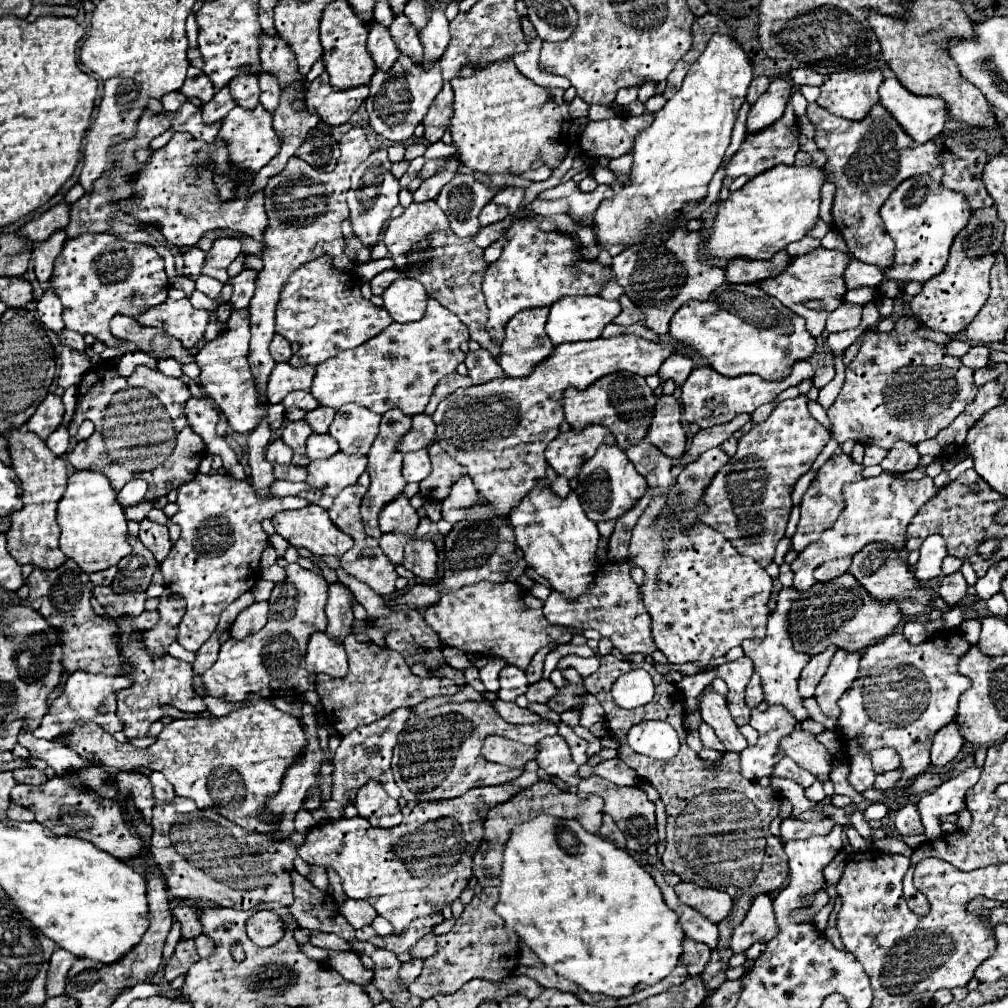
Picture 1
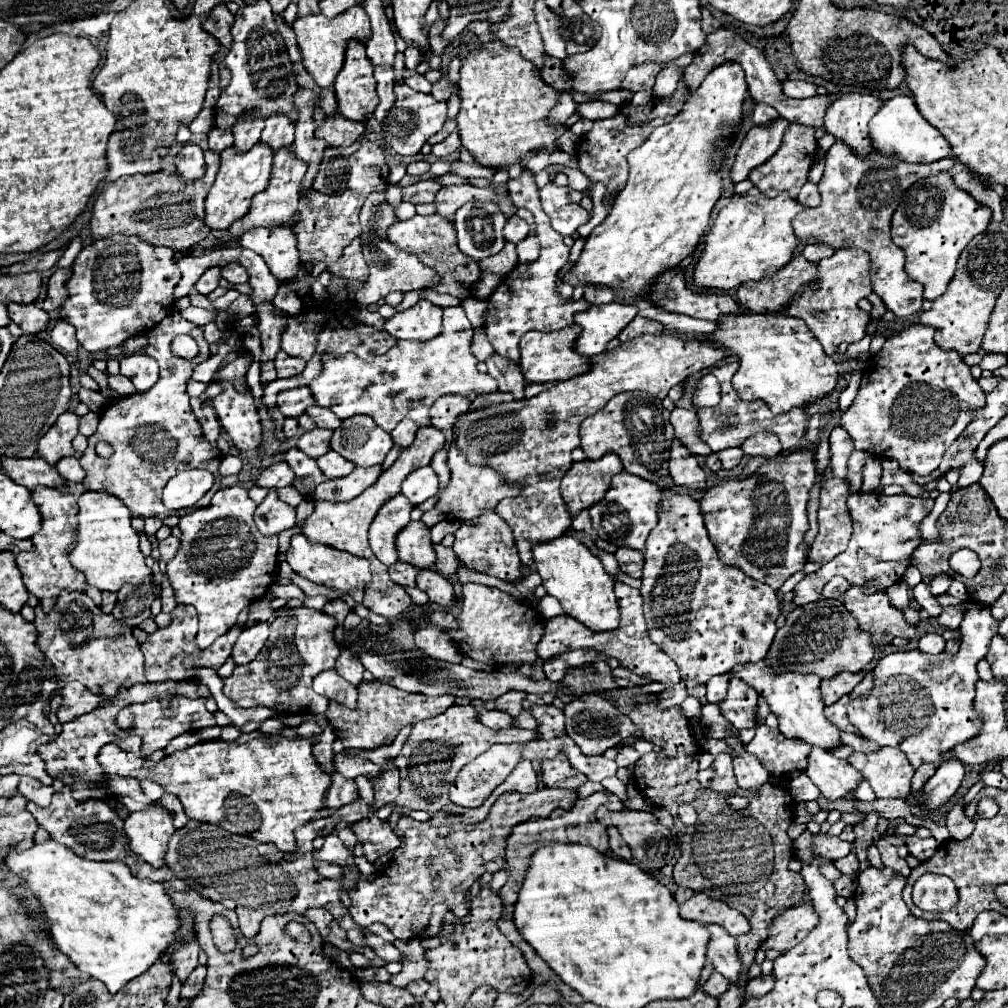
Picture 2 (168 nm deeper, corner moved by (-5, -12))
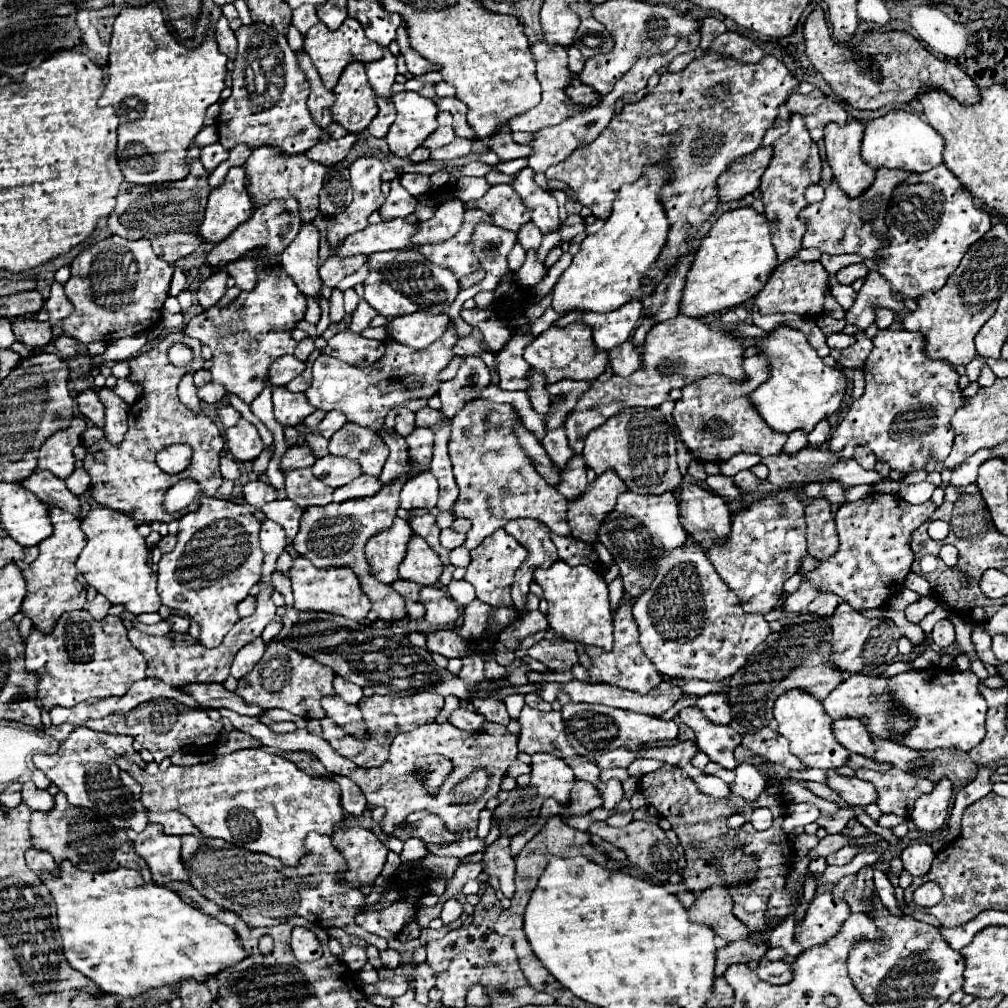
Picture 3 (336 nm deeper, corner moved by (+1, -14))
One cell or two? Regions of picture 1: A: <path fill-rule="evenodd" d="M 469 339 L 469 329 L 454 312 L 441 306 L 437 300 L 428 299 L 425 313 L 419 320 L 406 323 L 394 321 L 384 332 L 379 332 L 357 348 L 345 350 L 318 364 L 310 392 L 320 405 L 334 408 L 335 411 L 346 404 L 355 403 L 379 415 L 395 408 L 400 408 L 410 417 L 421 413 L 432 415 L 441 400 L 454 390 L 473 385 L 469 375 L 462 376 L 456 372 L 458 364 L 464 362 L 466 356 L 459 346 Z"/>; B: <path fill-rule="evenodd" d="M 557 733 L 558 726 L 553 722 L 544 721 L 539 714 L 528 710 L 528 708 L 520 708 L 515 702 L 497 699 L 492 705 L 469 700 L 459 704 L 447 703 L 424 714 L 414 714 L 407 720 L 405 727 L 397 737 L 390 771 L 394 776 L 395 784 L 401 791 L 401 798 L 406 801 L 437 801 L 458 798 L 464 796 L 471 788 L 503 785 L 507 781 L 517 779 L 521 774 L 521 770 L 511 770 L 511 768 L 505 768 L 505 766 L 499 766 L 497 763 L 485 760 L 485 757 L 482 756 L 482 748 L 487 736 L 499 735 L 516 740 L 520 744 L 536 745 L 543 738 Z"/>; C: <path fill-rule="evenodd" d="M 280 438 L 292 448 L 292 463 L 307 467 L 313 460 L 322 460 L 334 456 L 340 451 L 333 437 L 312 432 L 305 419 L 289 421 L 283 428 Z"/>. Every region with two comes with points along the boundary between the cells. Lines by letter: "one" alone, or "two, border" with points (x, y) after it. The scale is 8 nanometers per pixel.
A: two, border (455, 372), (448, 373), (434, 387), (424, 407), (424, 412)
B: two, border (492, 704), (496, 711), (509, 723), (544, 722)
C: two, border (312, 432), (305, 440), (305, 453), (312, 460)

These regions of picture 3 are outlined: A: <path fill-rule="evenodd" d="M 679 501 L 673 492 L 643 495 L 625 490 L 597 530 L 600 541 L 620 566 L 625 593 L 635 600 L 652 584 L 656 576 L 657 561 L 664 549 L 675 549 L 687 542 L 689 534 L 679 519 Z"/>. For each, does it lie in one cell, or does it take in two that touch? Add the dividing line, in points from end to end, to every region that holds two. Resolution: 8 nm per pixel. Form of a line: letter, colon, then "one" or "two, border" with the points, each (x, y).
A: one

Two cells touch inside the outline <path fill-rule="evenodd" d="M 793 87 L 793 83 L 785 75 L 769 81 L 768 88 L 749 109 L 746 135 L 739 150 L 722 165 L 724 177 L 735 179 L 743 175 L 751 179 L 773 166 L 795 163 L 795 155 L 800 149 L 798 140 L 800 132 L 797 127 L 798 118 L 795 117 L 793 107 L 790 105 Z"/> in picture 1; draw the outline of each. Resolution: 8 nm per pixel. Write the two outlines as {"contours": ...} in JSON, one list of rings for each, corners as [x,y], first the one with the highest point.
{"contours":[[[[785,75],[769,81],[768,88],[749,109],[746,133],[763,130],[781,118],[787,103],[790,103],[793,87],[793,83]]],[[[787,103],[784,114],[773,122],[771,126],[766,126],[766,128],[757,132],[746,133],[739,150],[722,165],[724,177],[735,179],[743,175],[751,179],[754,176],[758,176],[760,172],[773,168],[773,166],[778,166],[779,164],[792,165],[795,163],[795,155],[800,149],[798,140],[800,132],[797,127],[797,120],[798,118],[793,113],[793,107],[791,107],[790,103]]]]}

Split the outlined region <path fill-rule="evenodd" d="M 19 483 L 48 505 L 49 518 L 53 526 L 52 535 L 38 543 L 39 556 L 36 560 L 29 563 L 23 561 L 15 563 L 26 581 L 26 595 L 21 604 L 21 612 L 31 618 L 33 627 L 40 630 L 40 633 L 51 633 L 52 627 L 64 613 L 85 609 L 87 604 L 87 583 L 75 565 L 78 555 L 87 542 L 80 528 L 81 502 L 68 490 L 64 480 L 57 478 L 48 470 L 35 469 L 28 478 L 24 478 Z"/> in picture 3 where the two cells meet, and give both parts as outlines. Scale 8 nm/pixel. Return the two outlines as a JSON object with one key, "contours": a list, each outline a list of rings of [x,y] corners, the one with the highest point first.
{"contours":[[[[35,469],[28,478],[24,478],[19,483],[48,507],[56,506],[79,517],[81,510],[79,498],[68,490],[64,480],[57,478],[48,470]]],[[[56,506],[49,507],[49,518],[53,526],[52,535],[38,543],[38,558],[29,563],[15,563],[26,581],[26,595],[21,604],[21,612],[31,618],[33,627],[40,630],[40,633],[51,633],[52,627],[64,613],[85,609],[87,604],[87,583],[75,565],[87,542],[80,528],[81,519]]]]}

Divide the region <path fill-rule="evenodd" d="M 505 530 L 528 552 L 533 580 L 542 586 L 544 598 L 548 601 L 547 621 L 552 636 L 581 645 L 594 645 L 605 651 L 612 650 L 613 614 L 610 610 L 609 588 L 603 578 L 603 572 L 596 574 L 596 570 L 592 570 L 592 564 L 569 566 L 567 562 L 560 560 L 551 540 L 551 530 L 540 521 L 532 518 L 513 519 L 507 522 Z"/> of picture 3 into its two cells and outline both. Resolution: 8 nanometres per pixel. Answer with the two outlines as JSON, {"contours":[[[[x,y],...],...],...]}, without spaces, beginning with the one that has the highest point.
{"contours":[[[[532,518],[513,519],[507,522],[505,530],[526,548],[530,570],[548,568],[559,560],[556,546],[551,540],[551,530],[544,523]]],[[[556,560],[548,568],[533,569],[533,580],[542,586],[544,598],[548,601],[547,621],[549,632],[556,639],[563,639],[581,645],[594,645],[605,651],[613,649],[613,614],[610,610],[609,588],[603,572],[592,570],[592,564],[580,563],[569,566],[563,560]]]]}

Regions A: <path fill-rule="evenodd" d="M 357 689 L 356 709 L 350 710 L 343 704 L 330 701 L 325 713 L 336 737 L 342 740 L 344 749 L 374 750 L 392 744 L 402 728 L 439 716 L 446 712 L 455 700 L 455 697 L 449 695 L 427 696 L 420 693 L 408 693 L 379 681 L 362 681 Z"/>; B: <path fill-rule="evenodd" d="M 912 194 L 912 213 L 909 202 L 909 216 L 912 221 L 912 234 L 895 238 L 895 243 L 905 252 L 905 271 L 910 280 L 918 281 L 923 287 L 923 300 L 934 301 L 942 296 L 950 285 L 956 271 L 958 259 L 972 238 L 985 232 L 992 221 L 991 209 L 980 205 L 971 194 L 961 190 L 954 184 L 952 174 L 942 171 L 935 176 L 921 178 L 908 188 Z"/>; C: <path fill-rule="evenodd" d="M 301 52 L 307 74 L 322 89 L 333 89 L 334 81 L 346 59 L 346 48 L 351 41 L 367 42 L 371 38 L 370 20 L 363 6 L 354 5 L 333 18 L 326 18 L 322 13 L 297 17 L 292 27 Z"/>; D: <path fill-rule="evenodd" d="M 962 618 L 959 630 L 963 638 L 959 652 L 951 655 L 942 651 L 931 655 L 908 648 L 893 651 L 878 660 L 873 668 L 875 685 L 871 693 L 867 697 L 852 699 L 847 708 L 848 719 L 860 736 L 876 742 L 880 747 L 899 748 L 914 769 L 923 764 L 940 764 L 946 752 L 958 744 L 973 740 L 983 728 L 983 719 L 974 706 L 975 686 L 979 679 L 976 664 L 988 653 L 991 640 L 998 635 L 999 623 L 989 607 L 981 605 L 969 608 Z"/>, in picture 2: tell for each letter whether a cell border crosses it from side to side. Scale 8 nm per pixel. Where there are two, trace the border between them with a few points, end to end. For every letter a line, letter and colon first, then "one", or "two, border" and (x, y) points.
A: one
B: one
C: one
D: one

